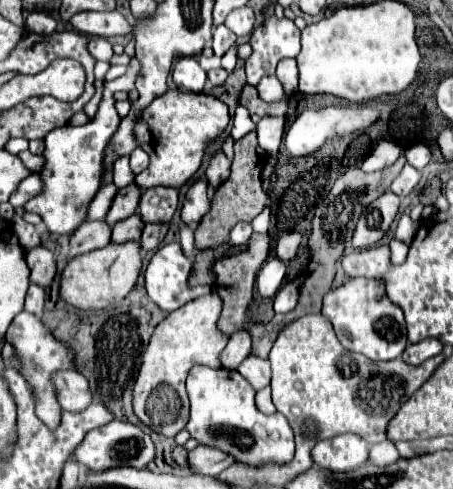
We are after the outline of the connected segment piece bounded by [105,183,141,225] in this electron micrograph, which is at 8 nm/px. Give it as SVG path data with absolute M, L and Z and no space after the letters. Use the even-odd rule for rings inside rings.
M135 183L121 187L111 203L111 209L105 215L105 223L107 225L115 225L117 221L123 221L125 217L133 215L137 211L139 205L139 197L141 197L141 189L137 189Z

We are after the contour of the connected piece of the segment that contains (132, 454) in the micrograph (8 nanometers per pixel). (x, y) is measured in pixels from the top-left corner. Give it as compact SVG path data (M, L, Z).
M109 421L109 425L101 425L85 435L81 445L75 447L73 457L79 465L83 465L87 471L91 469L93 473L105 471L105 469L115 469L115 467L135 467L135 469L145 469L147 463L155 457L155 447L153 441L147 433L143 433L137 425L131 425L127 421Z

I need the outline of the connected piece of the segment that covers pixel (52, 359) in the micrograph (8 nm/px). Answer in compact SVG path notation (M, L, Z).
M21 311L9 325L7 329L7 341L15 347L15 353L21 357L23 363L23 377L33 385L35 389L35 397L37 397L37 415L41 421L45 421L51 429L55 429L59 425L61 419L61 407L55 399L55 391L51 385L51 373L57 369L73 369L73 351L69 351L61 341L57 341L47 327L41 323L41 319L37 319L35 315Z

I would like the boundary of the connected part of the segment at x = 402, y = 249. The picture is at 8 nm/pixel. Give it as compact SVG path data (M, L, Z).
M391 239L389 247L391 247L391 261L393 263L403 263L403 259L407 257L407 249L409 247L403 241L399 241L399 239Z

